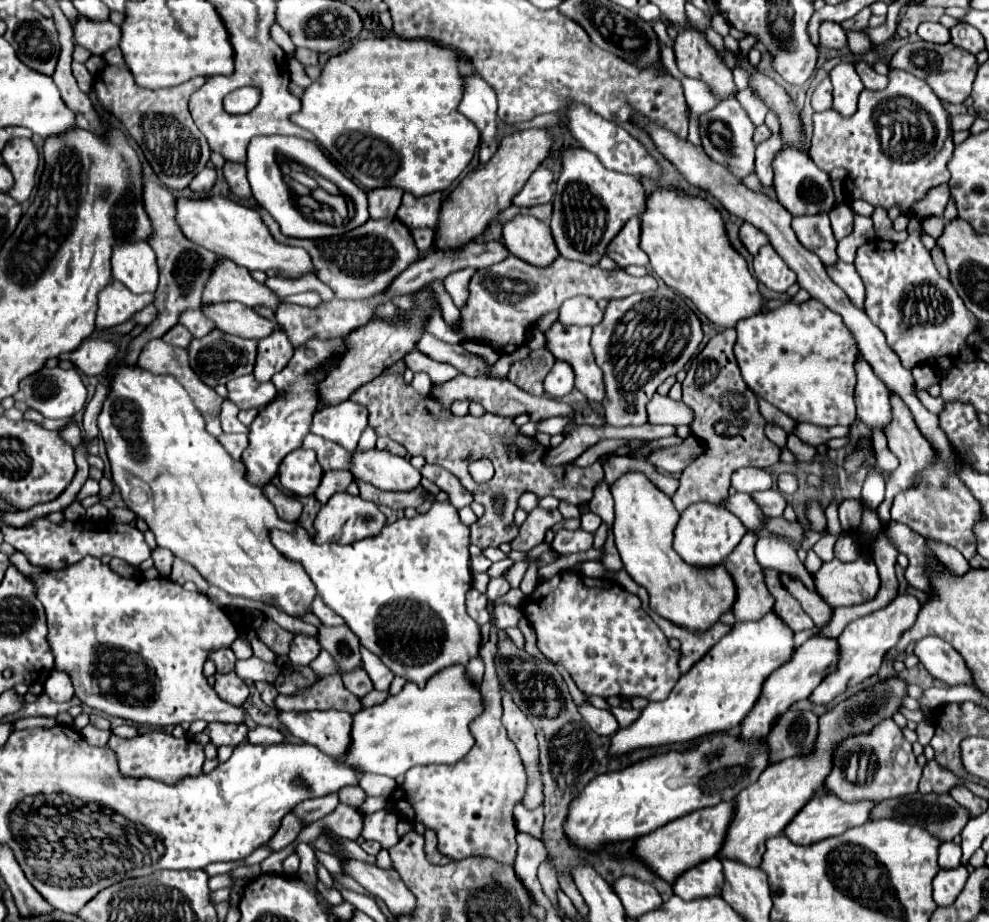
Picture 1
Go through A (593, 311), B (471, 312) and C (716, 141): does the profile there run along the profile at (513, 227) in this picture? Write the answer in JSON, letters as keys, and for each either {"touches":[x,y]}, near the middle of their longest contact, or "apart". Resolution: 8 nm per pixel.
{"A":"apart","B":{"touches":[532,263]},"C":"apart"}

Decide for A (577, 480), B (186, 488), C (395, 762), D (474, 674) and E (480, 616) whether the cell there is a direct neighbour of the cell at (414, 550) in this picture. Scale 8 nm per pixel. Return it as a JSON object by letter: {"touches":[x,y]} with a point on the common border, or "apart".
{"A":{"touches":[469,534]},"B":{"touches":[289,558]},"C":{"touches":[434,675]},"D":{"touches":[470,659]},"E":{"touches":[467,610]}}

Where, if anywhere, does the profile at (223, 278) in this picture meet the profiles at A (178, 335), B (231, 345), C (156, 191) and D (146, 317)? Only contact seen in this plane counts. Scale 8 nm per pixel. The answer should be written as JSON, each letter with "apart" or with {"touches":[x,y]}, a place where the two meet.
{"A":"apart","B":"apart","C":{"touches":[206,279]},"D":"apart"}

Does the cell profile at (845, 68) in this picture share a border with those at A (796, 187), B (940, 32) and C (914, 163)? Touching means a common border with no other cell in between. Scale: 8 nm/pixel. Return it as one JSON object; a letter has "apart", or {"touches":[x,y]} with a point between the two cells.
{"A":"apart","B":"apart","C":{"touches":[856,107]}}

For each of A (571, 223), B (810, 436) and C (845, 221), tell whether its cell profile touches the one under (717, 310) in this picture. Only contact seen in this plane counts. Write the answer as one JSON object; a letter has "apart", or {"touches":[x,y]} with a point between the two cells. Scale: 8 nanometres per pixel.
{"A":{"touches":[644,205]},"B":"apart","C":"apart"}

